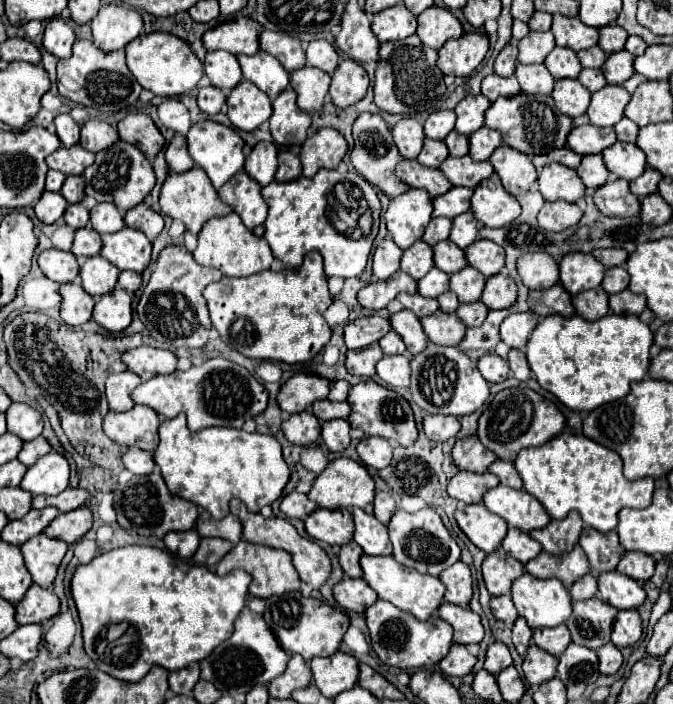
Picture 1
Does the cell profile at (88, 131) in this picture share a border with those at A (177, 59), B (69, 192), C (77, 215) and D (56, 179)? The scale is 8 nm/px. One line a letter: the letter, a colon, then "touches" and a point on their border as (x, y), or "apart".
A: apart
B: apart
C: apart
D: apart

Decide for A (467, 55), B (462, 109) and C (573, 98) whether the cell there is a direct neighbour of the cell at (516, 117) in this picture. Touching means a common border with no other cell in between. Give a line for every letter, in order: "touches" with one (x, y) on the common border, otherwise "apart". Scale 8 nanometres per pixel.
A: apart
B: touches (485, 113)
C: touches (558, 108)

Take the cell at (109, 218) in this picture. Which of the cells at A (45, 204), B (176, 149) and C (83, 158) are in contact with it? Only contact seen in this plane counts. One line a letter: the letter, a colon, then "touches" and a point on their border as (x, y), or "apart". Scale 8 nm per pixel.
A: apart
B: apart
C: apart

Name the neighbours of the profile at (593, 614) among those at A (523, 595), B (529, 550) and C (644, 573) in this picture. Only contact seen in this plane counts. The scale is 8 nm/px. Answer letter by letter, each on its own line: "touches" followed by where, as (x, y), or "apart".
A: touches (570, 614)
B: apart
C: apart

